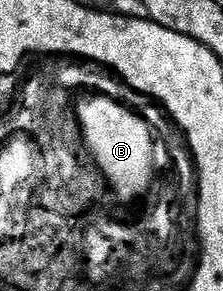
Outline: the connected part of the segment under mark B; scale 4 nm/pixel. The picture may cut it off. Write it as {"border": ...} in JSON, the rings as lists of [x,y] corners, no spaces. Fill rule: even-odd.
{"border":[[[97,94],[74,100],[71,113],[73,122],[78,124],[78,130],[82,135],[83,152],[87,152],[89,147],[93,148],[121,196],[131,198],[138,195],[146,187],[147,180],[147,135],[151,133],[148,124],[129,116],[127,112],[123,112],[121,108],[113,106]]]}

